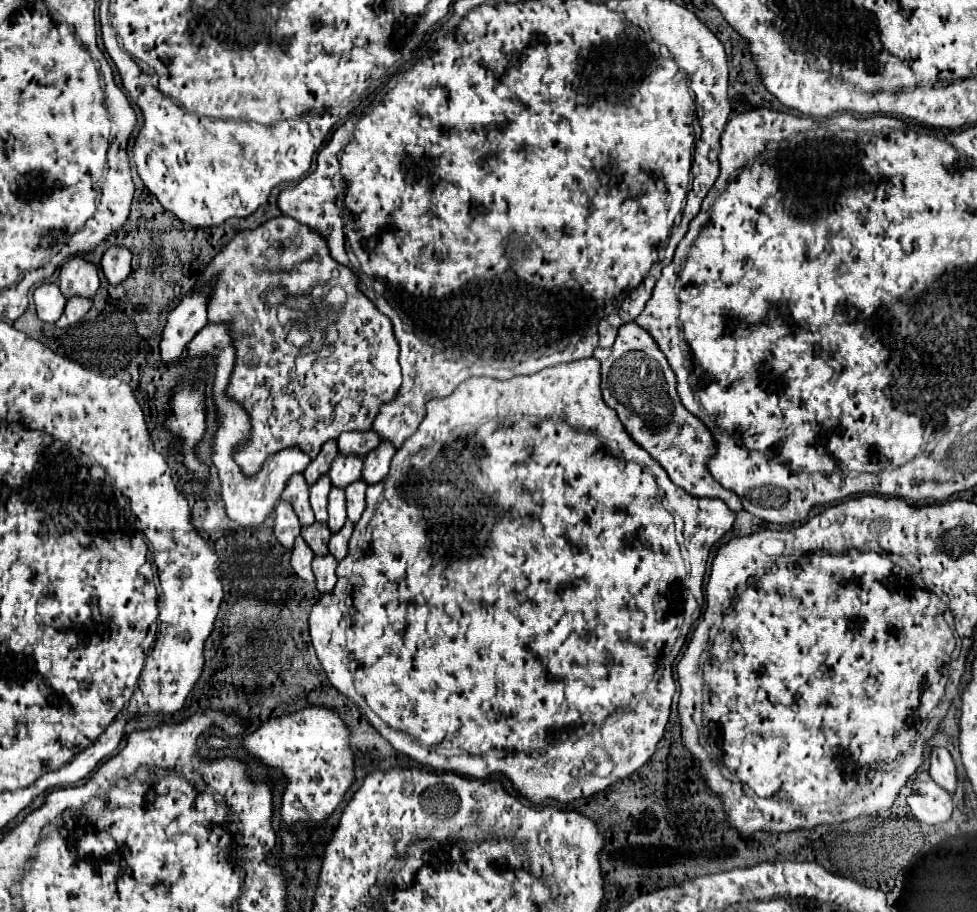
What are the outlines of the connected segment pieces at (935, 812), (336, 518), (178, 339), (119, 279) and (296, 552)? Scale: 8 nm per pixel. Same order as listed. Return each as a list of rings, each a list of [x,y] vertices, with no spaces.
[[[918,773],[918,779],[914,781],[914,795],[906,801],[914,817],[928,825],[944,823],[952,815],[952,795],[944,793],[944,789],[940,789],[928,773]]]
[[[332,487],[330,501],[328,501],[328,529],[330,533],[338,533],[346,521],[346,499],[344,491],[338,487]]]
[[[200,287],[196,293],[188,293],[180,305],[168,315],[160,341],[160,363],[170,365],[182,359],[186,345],[208,323],[206,321],[208,287]]]
[[[110,247],[104,257],[102,257],[102,271],[104,277],[110,285],[120,285],[128,279],[130,275],[130,261],[132,261],[132,253],[126,247]]]
[[[296,537],[294,549],[292,549],[292,569],[296,571],[298,577],[302,577],[304,581],[314,581],[314,573],[312,573],[312,559],[314,553],[312,549],[308,549],[308,545],[304,545],[302,537]]]

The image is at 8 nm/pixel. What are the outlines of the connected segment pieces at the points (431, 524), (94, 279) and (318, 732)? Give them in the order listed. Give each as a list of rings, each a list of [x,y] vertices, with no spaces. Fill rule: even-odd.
[[[594,357],[562,363],[534,375],[520,375],[508,381],[472,377],[460,383],[452,395],[428,401],[426,417],[422,419],[418,431],[394,455],[388,481],[370,485],[366,491],[366,503],[368,507],[356,525],[368,525],[370,519],[372,525],[368,525],[368,533],[366,527],[354,527],[350,553],[338,563],[338,583],[332,595],[328,593],[312,605],[310,637],[330,683],[360,707],[372,727],[388,739],[396,751],[402,751],[420,765],[436,771],[456,771],[474,779],[488,779],[494,773],[502,773],[532,803],[544,803],[548,799],[568,803],[590,797],[628,777],[652,757],[664,735],[672,697],[676,692],[672,662],[666,659],[668,665],[660,667],[660,657],[666,657],[672,651],[672,645],[680,635],[685,597],[694,596],[702,605],[702,579],[710,549],[732,527],[734,513],[720,499],[696,499],[684,489],[672,485],[662,465],[628,437],[616,411],[602,401],[600,363]],[[396,477],[404,477],[404,487],[392,489],[392,493],[384,497],[384,513],[380,513],[380,517],[372,517],[384,489],[392,485]],[[598,635],[602,637],[600,643],[596,643]]]
[[[72,257],[60,269],[60,291],[66,299],[84,297],[92,299],[100,287],[96,265],[84,257]]]
[[[308,707],[302,709],[294,715],[286,715],[286,717],[278,717],[278,719],[268,719],[262,727],[258,727],[254,733],[250,733],[244,739],[244,749],[250,755],[256,755],[262,763],[270,765],[272,769],[278,769],[286,779],[288,785],[284,789],[282,795],[282,821],[284,827],[280,829],[282,833],[282,847],[286,855],[296,855],[298,853],[298,839],[290,833],[290,823],[298,823],[298,821],[316,821],[320,823],[322,819],[330,817],[332,811],[338,807],[338,803],[344,799],[348,787],[354,781],[354,755],[348,747],[348,727],[342,723],[342,719],[338,717],[336,711],[326,709],[326,707]]]

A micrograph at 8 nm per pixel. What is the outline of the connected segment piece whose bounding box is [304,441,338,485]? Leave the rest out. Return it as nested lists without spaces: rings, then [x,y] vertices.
[[[328,441],[324,445],[324,449],[318,453],[318,457],[306,467],[304,471],[304,477],[308,481],[308,485],[314,485],[322,475],[328,475],[330,471],[330,465],[334,461],[334,457],[338,455],[338,449],[336,449],[336,441]]]

